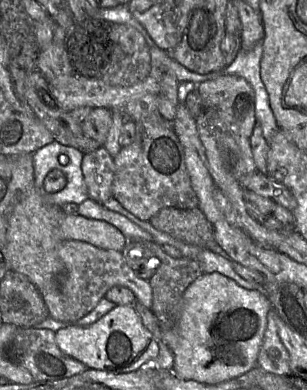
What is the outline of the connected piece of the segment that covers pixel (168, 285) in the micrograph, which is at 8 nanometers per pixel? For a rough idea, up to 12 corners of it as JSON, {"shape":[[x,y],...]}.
{"shape":[[153,239],[143,243],[159,264],[149,279],[151,311],[161,334],[178,321],[185,290],[203,272],[173,258]]}

